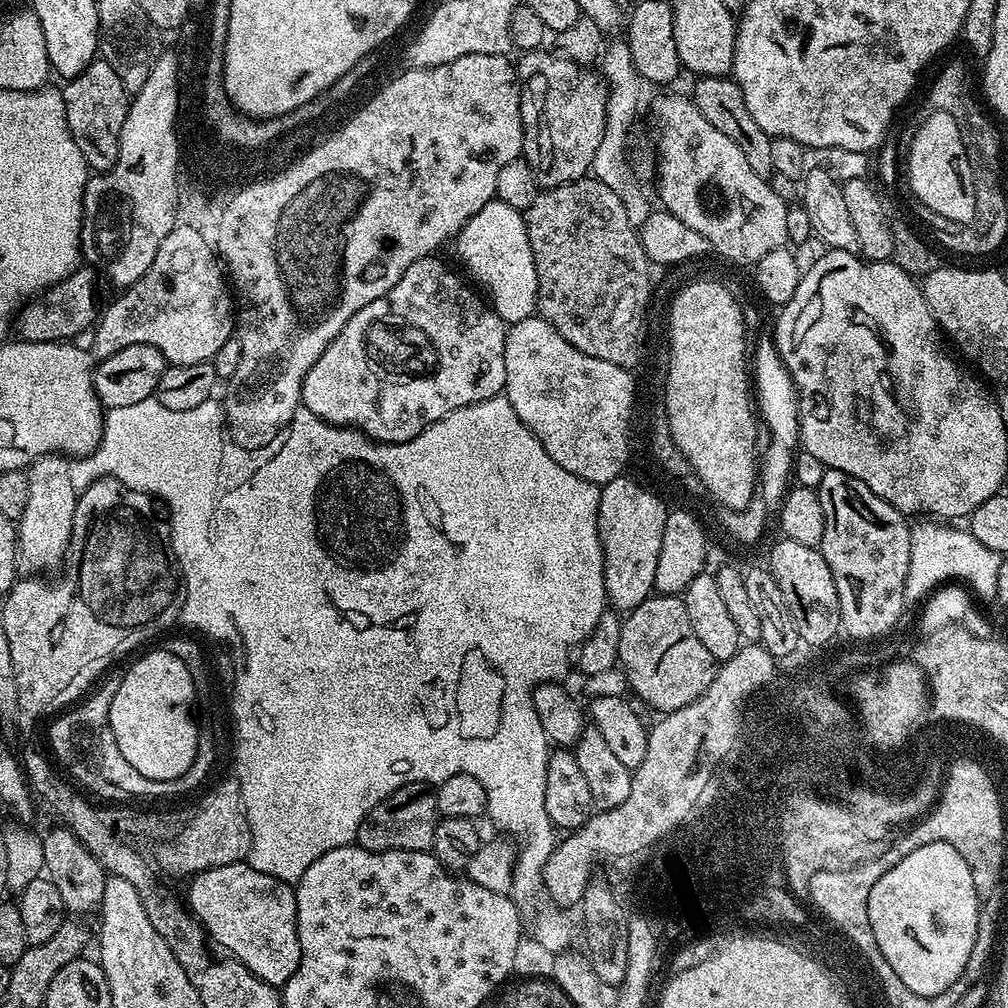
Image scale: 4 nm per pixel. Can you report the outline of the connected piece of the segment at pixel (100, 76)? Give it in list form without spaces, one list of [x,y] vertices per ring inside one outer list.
[[[95,59],[78,75],[71,77],[63,85],[66,122],[82,158],[93,173],[109,172],[118,158],[118,146],[122,134],[122,122],[126,122],[130,93],[122,86],[122,78],[114,74],[114,69],[105,60]]]

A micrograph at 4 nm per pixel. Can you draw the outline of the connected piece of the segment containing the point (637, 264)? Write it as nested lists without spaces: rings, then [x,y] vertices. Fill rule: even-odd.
[[[595,178],[571,180],[562,186],[537,191],[534,202],[523,213],[523,217],[530,238],[530,250],[534,254],[534,266],[538,272],[538,294],[536,295],[538,315],[546,322],[550,322],[550,326],[554,326],[554,330],[558,330],[558,334],[562,334],[562,338],[570,342],[570,346],[582,350],[582,354],[590,354],[590,358],[602,358],[602,362],[614,362],[614,366],[635,369],[635,364],[640,360],[640,351],[644,348],[644,319],[648,316],[648,299],[652,296],[654,285],[648,273],[650,263],[648,255],[640,245],[640,233],[637,228],[630,226],[622,200],[614,194],[613,190],[610,190],[609,186]]]

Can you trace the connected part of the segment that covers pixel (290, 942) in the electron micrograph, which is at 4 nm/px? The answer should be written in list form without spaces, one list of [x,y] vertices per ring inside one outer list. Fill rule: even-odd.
[[[241,862],[199,872],[197,876],[191,877],[189,884],[192,885],[188,888],[187,907],[209,937],[224,947],[223,951],[227,955],[241,960],[259,980],[277,986],[283,986],[294,970],[298,970],[302,953],[296,933],[296,890],[289,881],[254,870],[251,863]]]

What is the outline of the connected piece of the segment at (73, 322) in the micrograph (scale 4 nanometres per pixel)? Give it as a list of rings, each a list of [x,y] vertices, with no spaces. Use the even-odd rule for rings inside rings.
[[[77,267],[76,271],[71,272],[65,280],[47,289],[43,298],[36,298],[25,303],[18,313],[19,339],[34,342],[46,342],[47,340],[68,342],[89,327],[88,332],[98,320],[95,275],[97,276],[97,273],[91,267]]]

